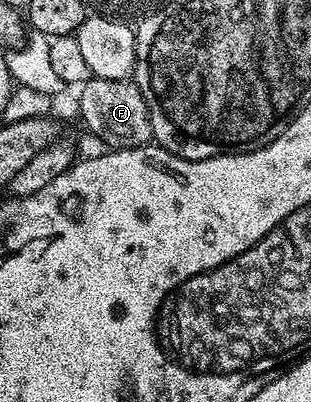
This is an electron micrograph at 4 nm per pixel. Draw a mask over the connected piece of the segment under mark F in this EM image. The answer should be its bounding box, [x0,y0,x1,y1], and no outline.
[78,76,153,150]

